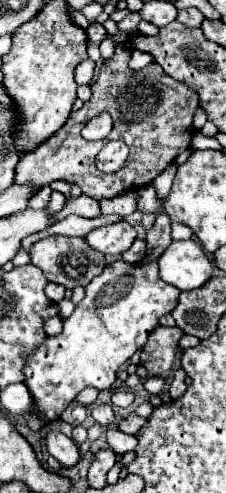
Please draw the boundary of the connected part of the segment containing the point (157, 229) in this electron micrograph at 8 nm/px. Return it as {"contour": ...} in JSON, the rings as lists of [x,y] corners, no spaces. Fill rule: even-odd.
{"contour":[[[167,214],[159,216],[153,224],[153,228],[147,232],[147,254],[141,262],[159,258],[159,254],[171,244],[171,220],[167,220]]]}

